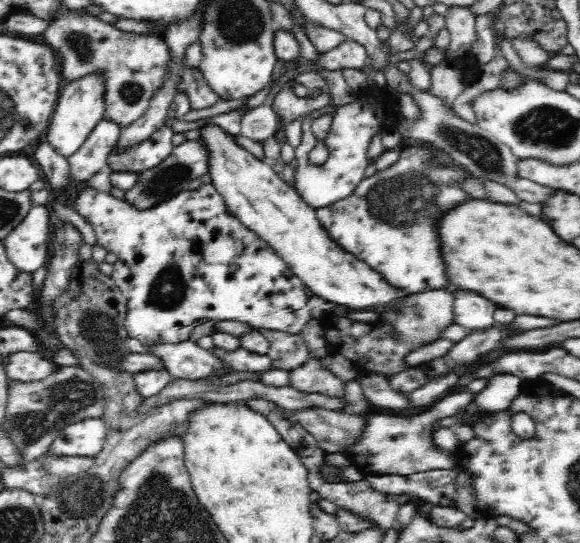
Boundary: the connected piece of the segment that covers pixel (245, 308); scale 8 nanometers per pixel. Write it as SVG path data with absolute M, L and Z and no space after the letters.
M208 184L203 185L200 189L184 190L177 193L174 197L155 205L149 209L140 211L123 200L115 199L111 194L105 194L95 190L95 187L82 186L75 189L76 199L73 201L73 207L77 213L84 217L95 230L97 242L107 252L117 256L117 261L113 264L113 272L110 275L115 280L115 285L119 287L121 293L125 296L127 304L127 316L125 317L125 326L129 338L139 339L143 345L161 345L161 343L181 343L189 340L189 335L196 325L200 324L202 319L213 321L238 321L251 326L251 328L265 328L267 330L282 331L286 334L299 334L305 325L312 320L311 311L305 309L309 295L305 293L306 285L289 269L277 255L276 252L262 240L255 232L251 232L239 219L233 216L227 210L227 204L224 203L223 197L216 191L216 187Z

